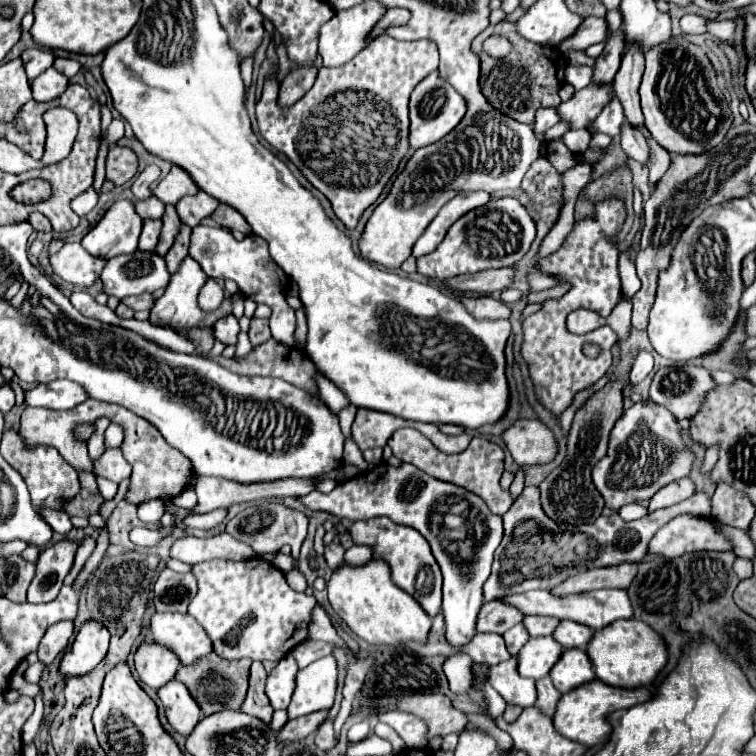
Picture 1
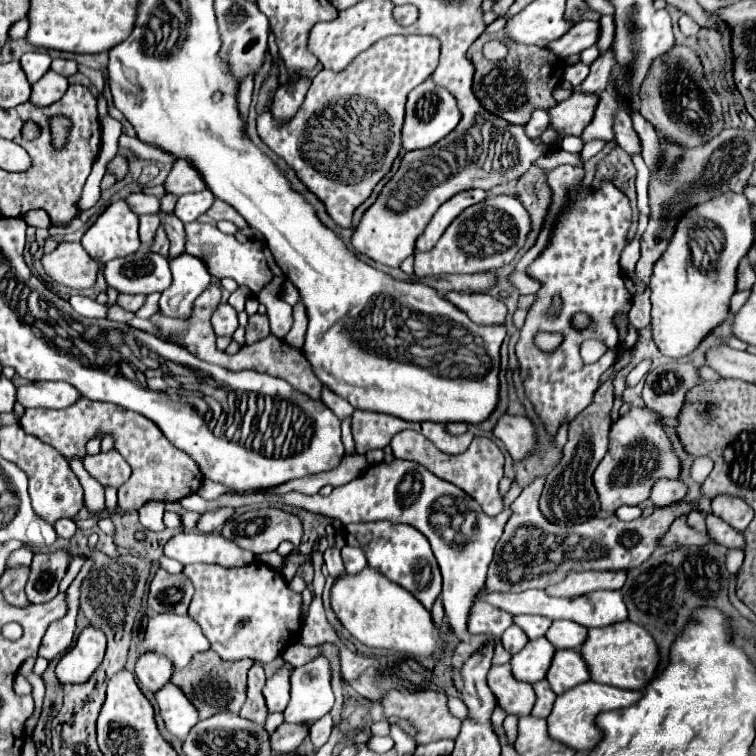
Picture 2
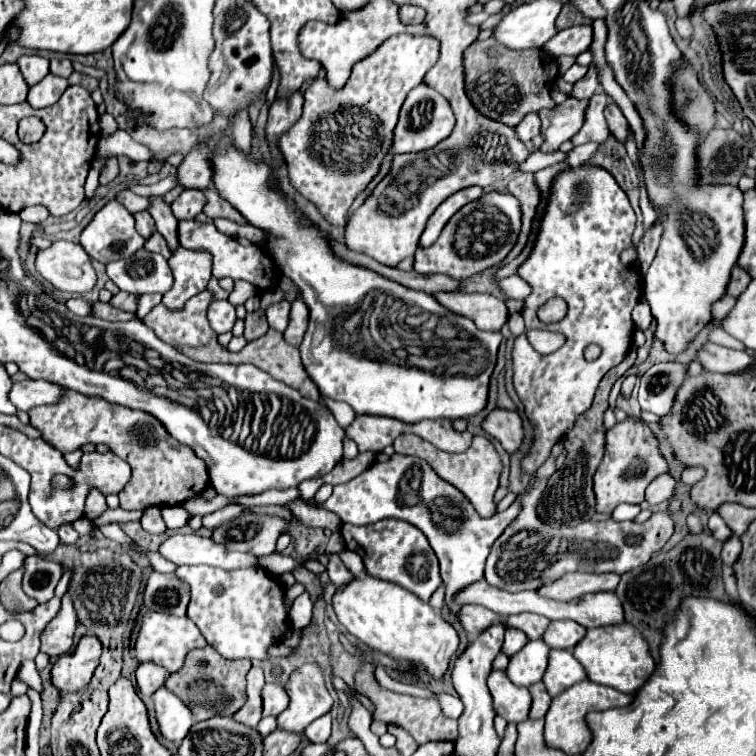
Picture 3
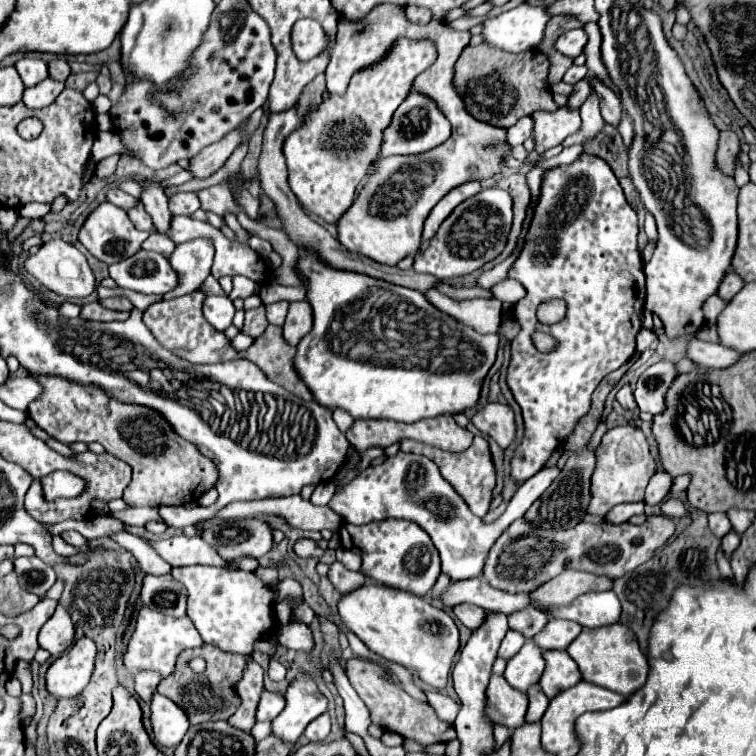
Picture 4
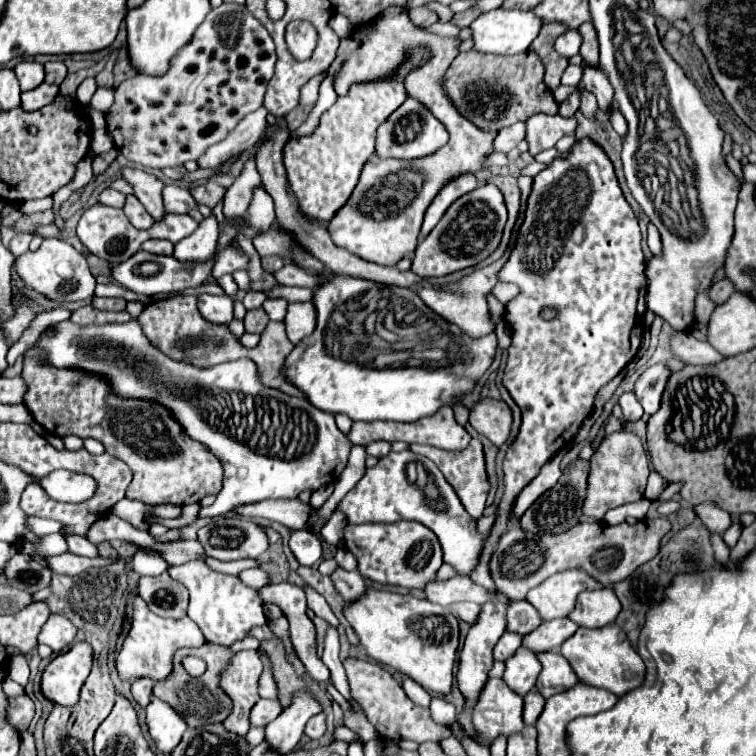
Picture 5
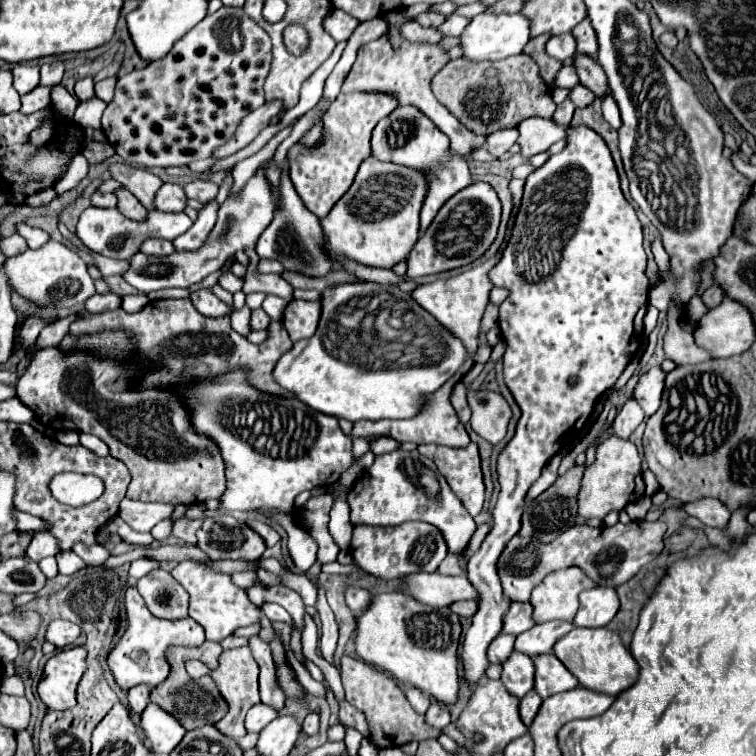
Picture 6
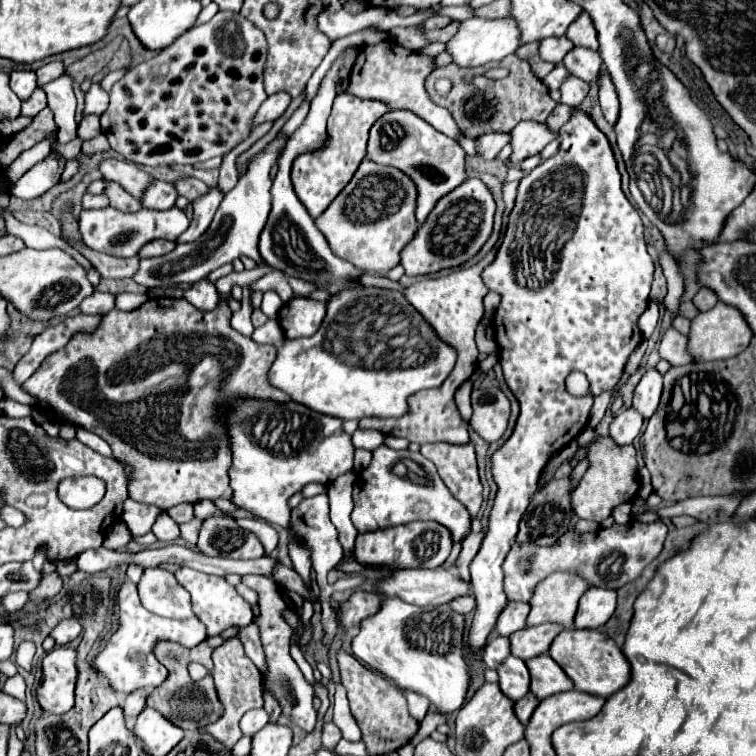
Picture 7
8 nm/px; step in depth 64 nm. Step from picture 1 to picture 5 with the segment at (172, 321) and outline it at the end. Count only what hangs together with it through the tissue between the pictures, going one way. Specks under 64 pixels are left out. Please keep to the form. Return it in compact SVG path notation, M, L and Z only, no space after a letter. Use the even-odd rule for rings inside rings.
M210 214L198 224L198 228L190 236L174 244L174 256L178 260L206 260L214 252L216 236L218 236L218 220L214 214Z

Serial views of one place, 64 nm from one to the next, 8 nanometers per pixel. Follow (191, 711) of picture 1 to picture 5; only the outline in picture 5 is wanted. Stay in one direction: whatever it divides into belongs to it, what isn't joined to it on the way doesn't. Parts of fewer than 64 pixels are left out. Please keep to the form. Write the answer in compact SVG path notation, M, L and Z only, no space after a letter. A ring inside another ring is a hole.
M156 698L146 706L146 724L156 750L162 754L170 754L180 744L182 734L188 728L184 726L184 720L168 708L168 704Z

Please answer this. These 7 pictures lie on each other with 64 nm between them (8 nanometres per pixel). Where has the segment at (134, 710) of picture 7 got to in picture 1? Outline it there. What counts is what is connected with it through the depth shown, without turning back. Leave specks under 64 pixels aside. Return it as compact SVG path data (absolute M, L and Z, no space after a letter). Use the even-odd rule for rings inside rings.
M140 644L134 662L140 680L154 690L170 682L180 666L180 660L176 660L168 648L160 648L158 644Z

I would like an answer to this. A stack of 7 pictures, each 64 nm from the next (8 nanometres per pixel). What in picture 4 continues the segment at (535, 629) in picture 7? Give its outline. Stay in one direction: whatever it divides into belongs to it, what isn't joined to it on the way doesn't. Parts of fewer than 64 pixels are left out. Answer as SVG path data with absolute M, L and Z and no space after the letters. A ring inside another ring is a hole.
M550 618L548 624L532 638L532 642L542 650L566 650L566 646L580 634L582 626L572 620Z

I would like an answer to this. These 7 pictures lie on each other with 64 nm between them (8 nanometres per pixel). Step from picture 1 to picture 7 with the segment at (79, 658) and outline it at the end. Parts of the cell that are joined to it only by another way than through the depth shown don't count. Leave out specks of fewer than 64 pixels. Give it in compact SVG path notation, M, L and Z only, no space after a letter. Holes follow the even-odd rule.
M58 646L44 656L42 682L36 698L44 712L66 714L74 704L76 684L76 650Z

